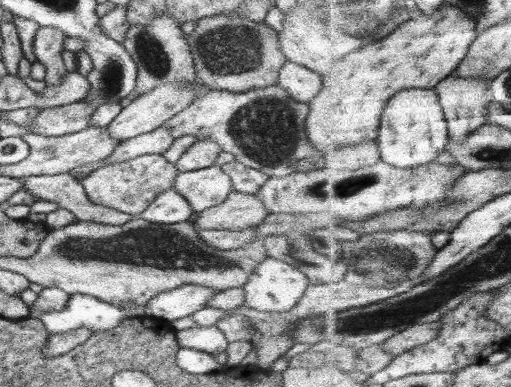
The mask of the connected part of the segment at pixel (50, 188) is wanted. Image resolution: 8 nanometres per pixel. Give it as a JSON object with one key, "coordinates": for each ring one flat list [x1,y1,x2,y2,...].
{"coordinates":[[69,172,21,177,21,189,25,189,38,201,58,203,60,208,71,211,79,221,122,225,135,219,128,213,92,203,85,192,84,183,80,183]]}

